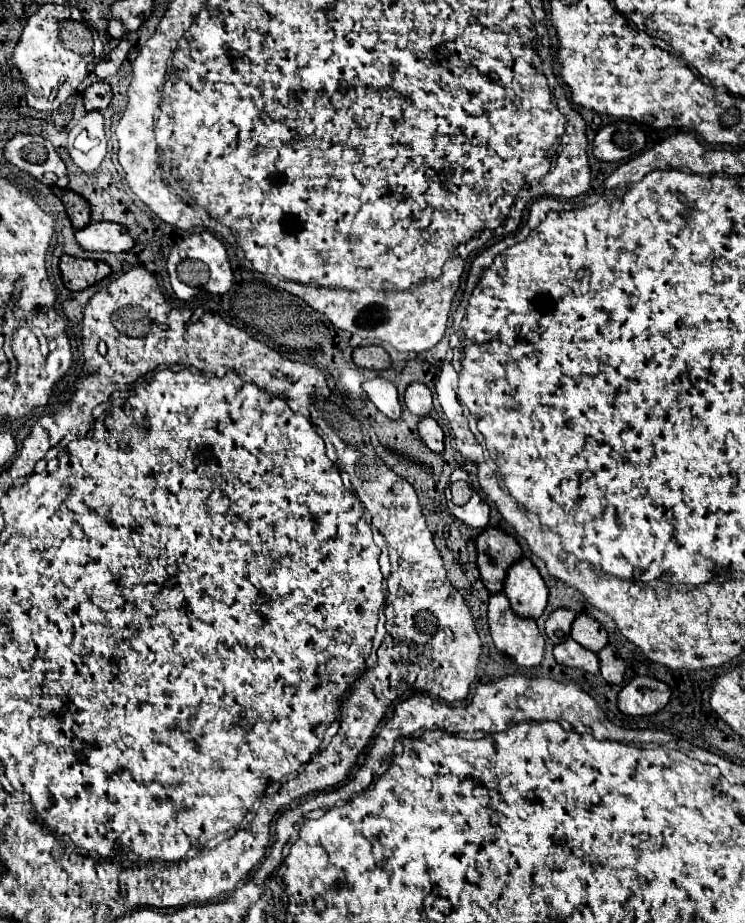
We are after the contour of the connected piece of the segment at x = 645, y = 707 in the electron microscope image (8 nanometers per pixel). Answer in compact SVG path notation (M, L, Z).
M634 677L618 693L618 709L624 715L652 715L664 709L670 699L670 687L652 677Z

